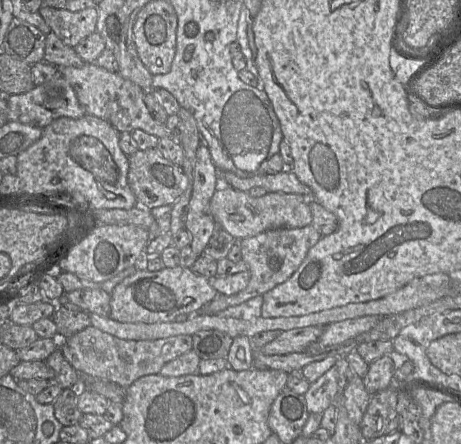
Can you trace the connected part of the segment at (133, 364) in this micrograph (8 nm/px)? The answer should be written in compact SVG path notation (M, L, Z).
M91 325L68 339L58 339L63 356L80 375L93 380L110 381L123 388L143 376L159 374L166 363L191 351L193 346L190 335L133 341L117 338Z

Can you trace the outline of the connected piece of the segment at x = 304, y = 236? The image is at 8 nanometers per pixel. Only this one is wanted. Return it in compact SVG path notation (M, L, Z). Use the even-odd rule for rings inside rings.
M312 224L301 228L276 228L262 232L256 236L240 240L242 261L248 265L250 279L247 287L234 295L218 294L201 311L212 315L217 315L229 307L237 306L256 296L262 296L277 285L288 280L298 269L305 259L309 249L313 247L322 235Z

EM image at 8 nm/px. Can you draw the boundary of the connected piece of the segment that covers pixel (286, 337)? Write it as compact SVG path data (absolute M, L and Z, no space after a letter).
M309 326L283 331L281 334L264 345L261 352L266 355L285 355L301 353L313 342L318 342L325 326Z

